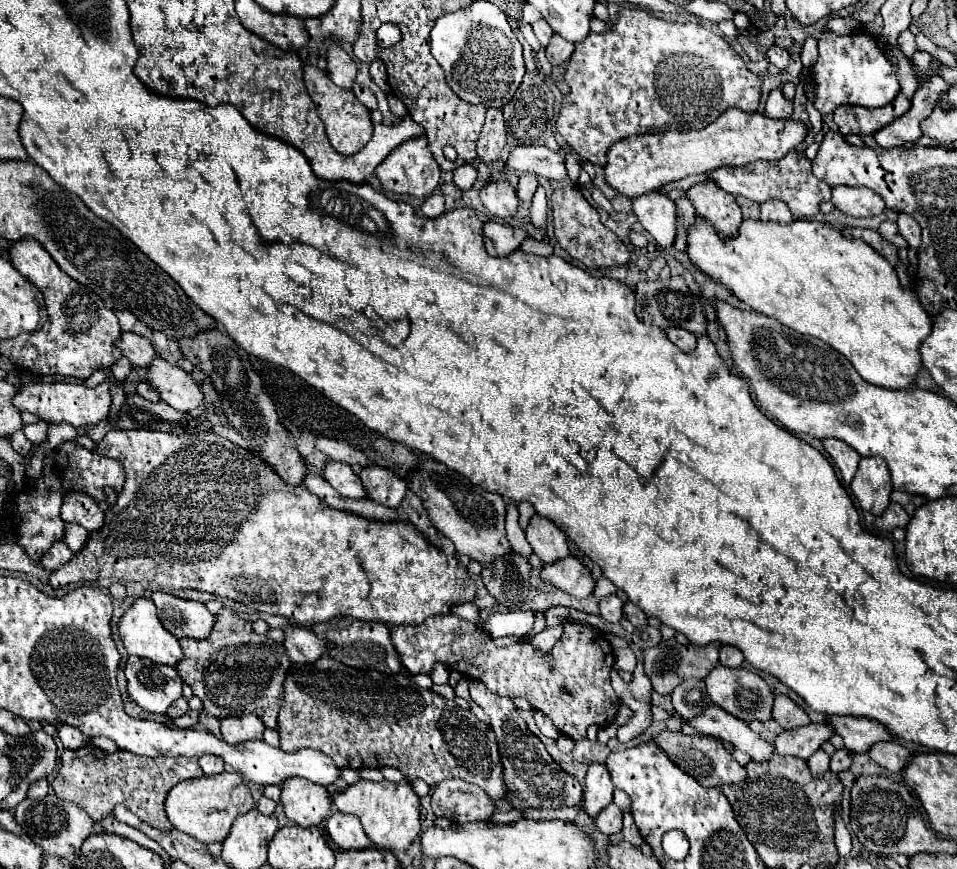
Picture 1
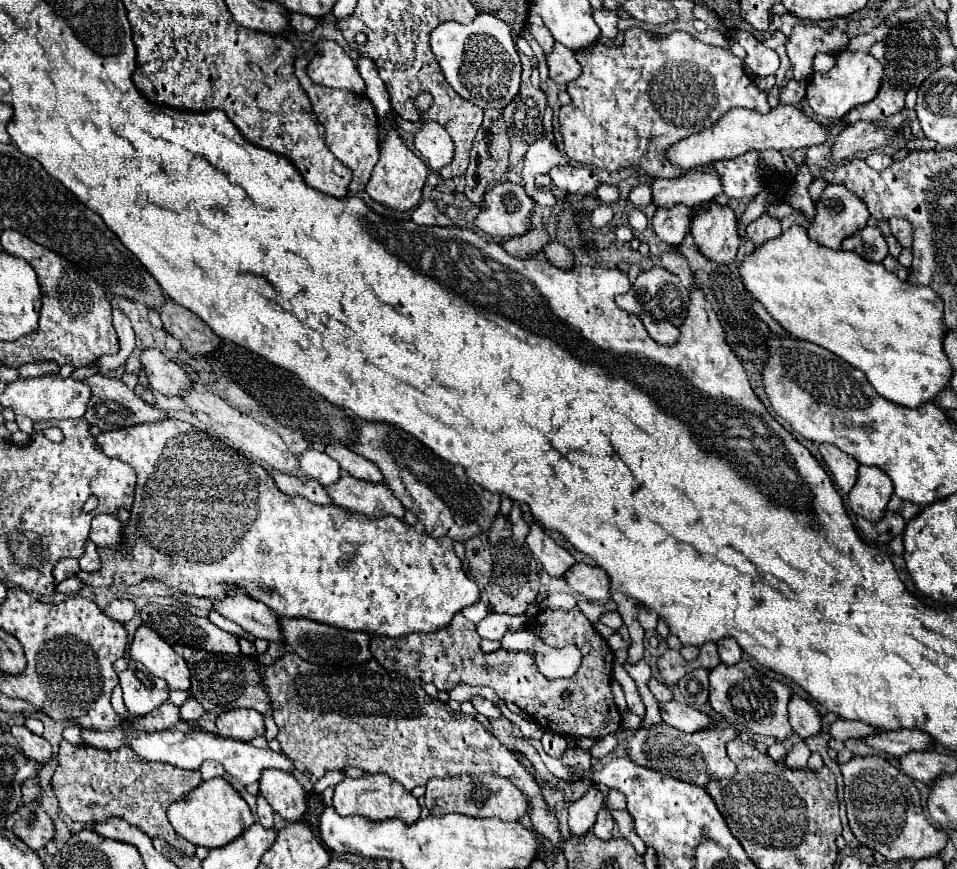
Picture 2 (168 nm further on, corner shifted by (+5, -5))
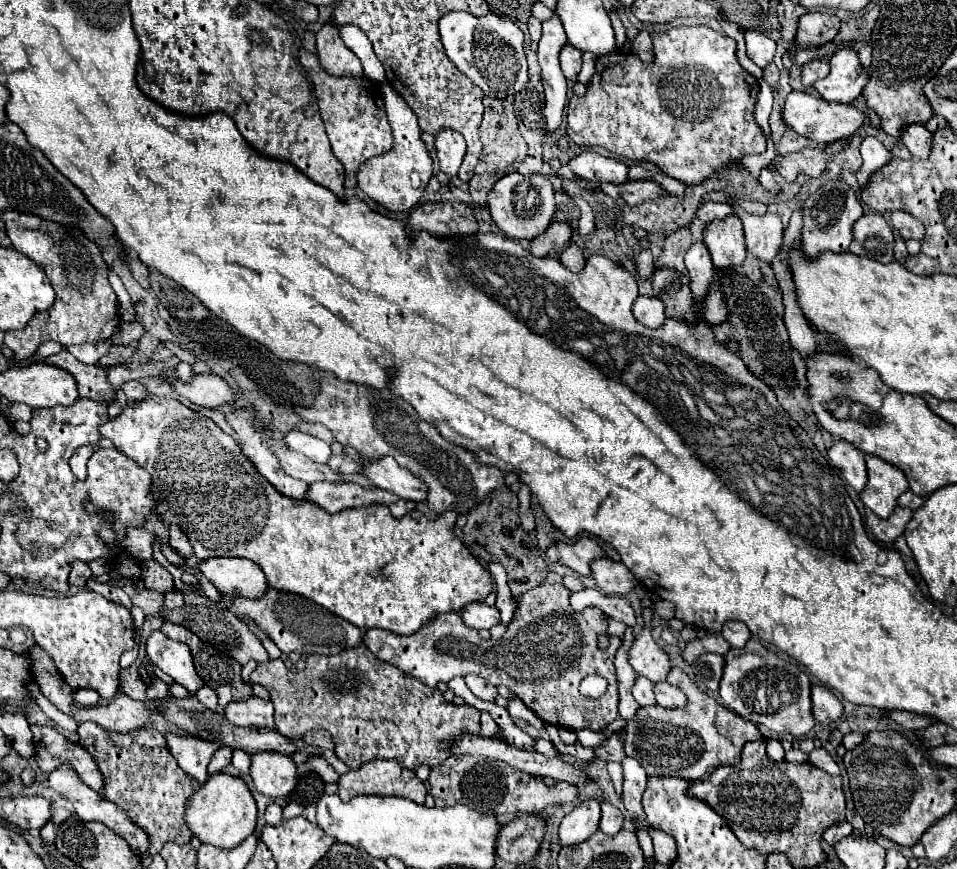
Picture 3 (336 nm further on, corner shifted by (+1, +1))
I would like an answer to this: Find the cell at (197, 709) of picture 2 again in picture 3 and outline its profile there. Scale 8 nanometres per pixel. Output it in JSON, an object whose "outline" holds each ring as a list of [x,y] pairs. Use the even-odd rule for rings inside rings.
{"outline":[[[201,686],[199,688],[199,692],[195,694],[195,698],[205,706],[205,708],[217,708],[217,694],[211,690],[211,688],[207,688],[207,686]]]}

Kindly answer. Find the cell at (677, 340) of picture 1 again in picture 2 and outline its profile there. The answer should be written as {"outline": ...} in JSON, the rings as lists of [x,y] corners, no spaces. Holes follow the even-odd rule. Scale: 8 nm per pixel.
{"outline":[[[643,312],[639,318],[641,318],[643,326],[647,328],[649,336],[655,342],[659,342],[659,344],[675,344],[677,342],[679,330],[671,322],[667,322],[667,320],[655,320],[649,312]]]}

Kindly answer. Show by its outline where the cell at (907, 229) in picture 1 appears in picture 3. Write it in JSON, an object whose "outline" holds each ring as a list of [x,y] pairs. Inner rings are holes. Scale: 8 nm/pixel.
{"outline":[[[895,210],[891,214],[891,222],[893,222],[893,228],[897,230],[897,234],[903,238],[903,240],[909,240],[909,238],[915,238],[915,240],[921,240],[925,230],[923,230],[923,224],[911,216],[909,212],[903,212],[903,210]]]}

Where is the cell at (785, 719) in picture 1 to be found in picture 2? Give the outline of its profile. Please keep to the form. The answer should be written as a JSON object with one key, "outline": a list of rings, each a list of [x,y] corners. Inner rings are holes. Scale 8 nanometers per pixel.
{"outline":[[[793,696],[789,702],[789,722],[801,738],[809,738],[821,732],[821,714],[799,696]]]}

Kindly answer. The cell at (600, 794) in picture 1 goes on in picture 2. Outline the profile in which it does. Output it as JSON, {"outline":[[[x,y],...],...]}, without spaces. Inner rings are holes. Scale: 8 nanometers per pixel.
{"outline":[[[589,788],[589,792],[569,806],[569,830],[571,836],[587,834],[597,818],[597,812],[603,806],[603,796],[597,788]]]}

